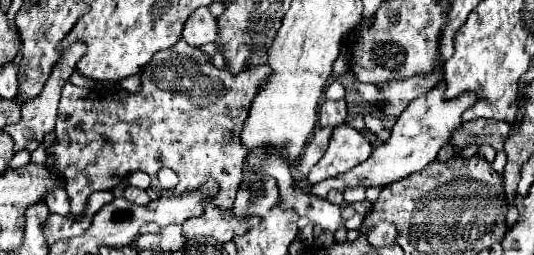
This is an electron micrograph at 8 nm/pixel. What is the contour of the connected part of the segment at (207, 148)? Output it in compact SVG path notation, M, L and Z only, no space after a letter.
M183 39L177 41L177 45L173 45L171 49L165 49L165 51L159 51L151 63L145 65L143 73L141 73L141 93L137 95L127 95L127 91L95 91L95 89L83 89L83 87L75 87L71 83L67 83L63 87L63 95L61 95L61 103L59 103L59 117L57 117L57 127L55 127L55 135L59 137L59 141L51 147L51 151L55 153L55 169L65 177L67 181L67 193L69 193L69 199L71 199L71 213L69 213L69 219L73 221L79 221L83 215L85 215L85 205L87 205L87 199L91 193L95 191L109 191L113 187L119 185L127 175L133 173L133 171L143 171L151 177L151 185L153 189L159 193L159 195L165 195L165 189L161 189L159 181L157 181L157 171L161 167L169 167L177 173L179 177L179 183L173 191L167 191L167 195L179 195L179 193L185 193L185 191L193 191L197 189L199 185L205 183L207 177L213 177L217 179L217 183L221 183L221 191L217 193L217 199L213 199L213 203L217 203L219 207L227 207L231 209L233 207L233 199L235 199L235 193L239 189L239 183L243 179L243 163L245 163L245 157L249 155L249 149L241 143L241 131L243 131L243 123L249 115L249 107L259 91L259 85L263 79L267 79L271 75L271 67L269 65L261 65L261 67L247 67L241 75L229 75L229 71L225 71L225 67L217 69L211 65L209 57L201 53L201 49L197 47L189 47Z

